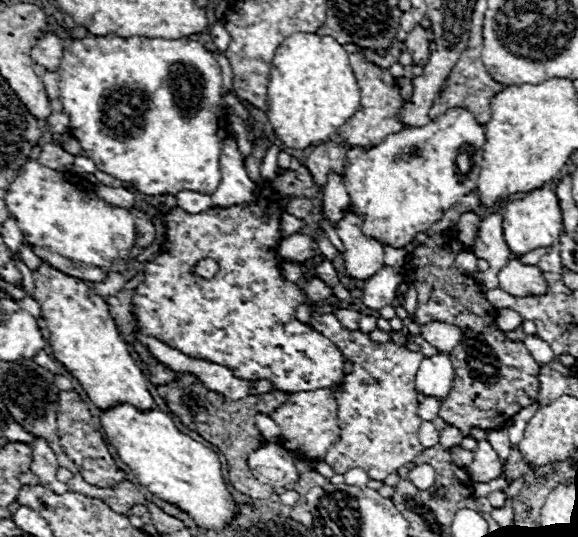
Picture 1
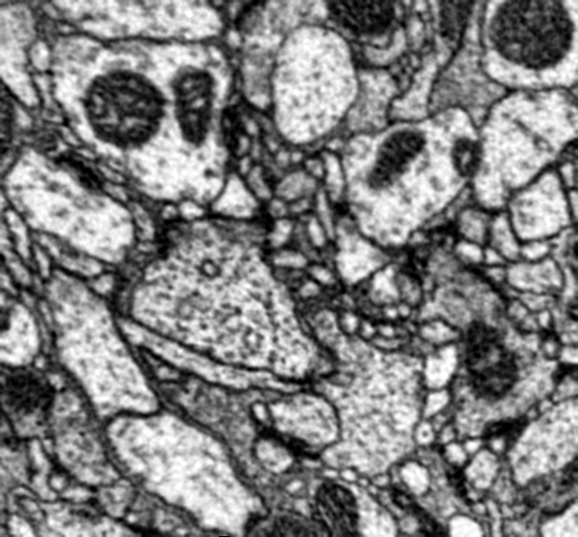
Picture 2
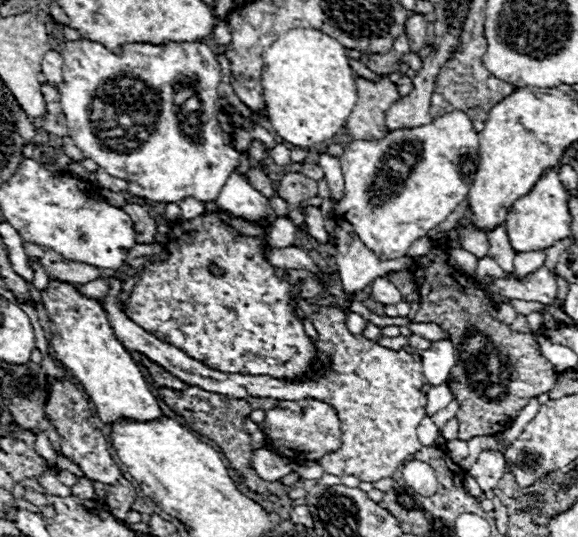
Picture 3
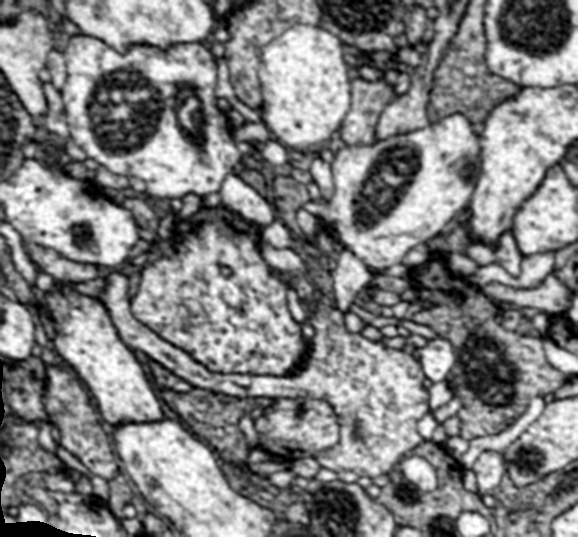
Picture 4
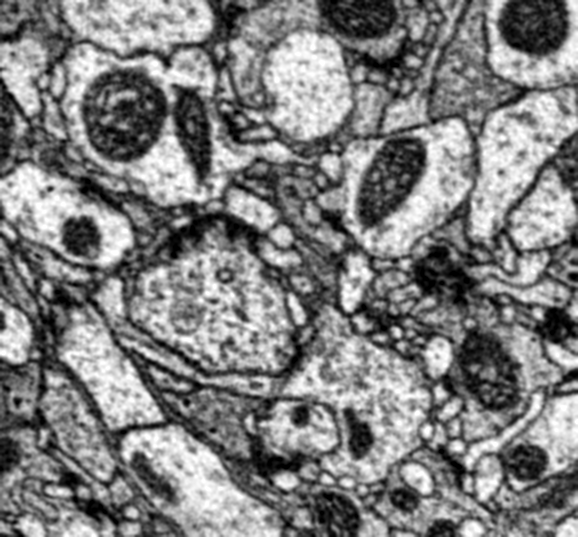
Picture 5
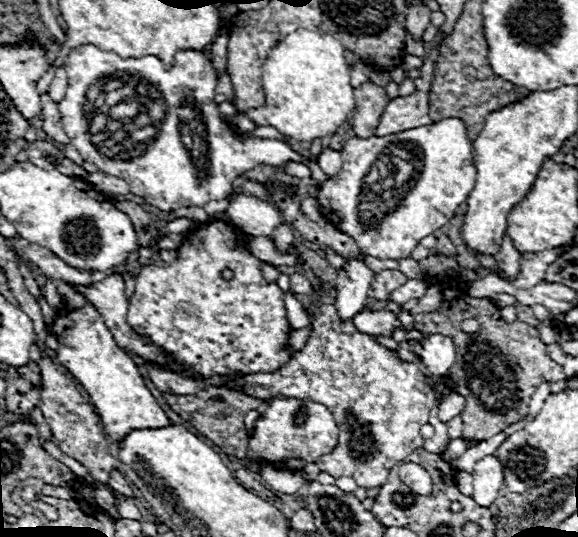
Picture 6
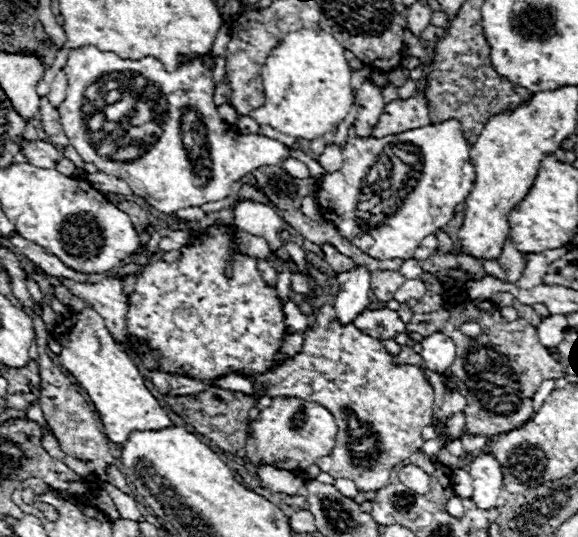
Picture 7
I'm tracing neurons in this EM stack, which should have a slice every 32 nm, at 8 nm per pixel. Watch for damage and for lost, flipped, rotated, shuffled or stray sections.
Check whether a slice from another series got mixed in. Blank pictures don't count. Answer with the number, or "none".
none

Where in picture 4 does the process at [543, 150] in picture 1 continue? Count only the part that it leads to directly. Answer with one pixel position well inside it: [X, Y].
[524, 137]

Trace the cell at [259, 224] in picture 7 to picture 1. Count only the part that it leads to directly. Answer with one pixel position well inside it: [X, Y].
[237, 189]

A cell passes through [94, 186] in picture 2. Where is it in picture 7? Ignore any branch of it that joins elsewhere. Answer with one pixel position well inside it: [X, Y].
[88, 234]

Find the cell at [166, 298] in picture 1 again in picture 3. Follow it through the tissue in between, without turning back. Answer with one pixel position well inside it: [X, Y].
[241, 323]

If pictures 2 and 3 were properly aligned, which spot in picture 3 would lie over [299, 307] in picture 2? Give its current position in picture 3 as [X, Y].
[303, 308]

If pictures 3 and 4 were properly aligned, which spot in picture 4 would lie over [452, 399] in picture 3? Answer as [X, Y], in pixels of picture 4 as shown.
[452, 398]

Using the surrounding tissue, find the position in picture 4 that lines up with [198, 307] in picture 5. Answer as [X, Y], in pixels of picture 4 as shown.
[205, 306]

